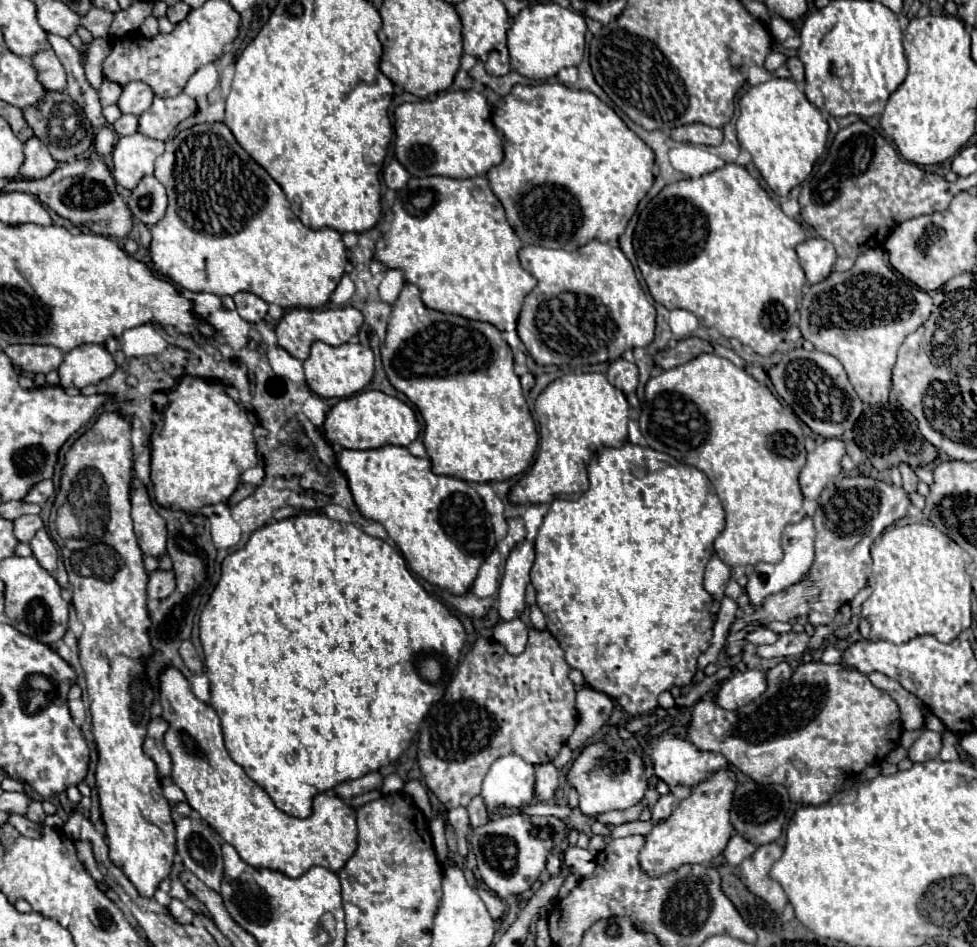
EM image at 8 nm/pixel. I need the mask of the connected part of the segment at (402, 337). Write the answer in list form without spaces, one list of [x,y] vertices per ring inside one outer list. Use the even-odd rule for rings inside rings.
[[[405,284],[389,316],[381,358],[391,386],[403,392],[425,420],[423,442],[433,472],[465,482],[493,482],[531,466],[537,428],[513,372],[509,344],[493,324],[431,310],[421,302],[419,288]]]

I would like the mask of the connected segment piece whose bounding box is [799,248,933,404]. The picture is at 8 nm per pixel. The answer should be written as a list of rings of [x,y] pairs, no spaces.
[[[881,248],[863,252],[847,272],[831,272],[819,284],[809,286],[799,306],[799,330],[815,350],[835,356],[849,376],[857,396],[867,404],[885,404],[891,390],[891,370],[897,348],[931,314],[933,300],[927,292],[909,284],[885,262]]]

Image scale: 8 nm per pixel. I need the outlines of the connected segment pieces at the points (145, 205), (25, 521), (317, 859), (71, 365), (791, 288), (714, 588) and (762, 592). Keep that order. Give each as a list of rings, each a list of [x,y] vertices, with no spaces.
[[[143,176],[137,188],[131,190],[127,206],[131,208],[135,220],[143,224],[157,224],[167,210],[165,186],[155,176]]]
[[[19,516],[13,520],[13,526],[15,526],[15,530],[13,530],[15,538],[19,542],[27,544],[35,536],[37,528],[43,528],[43,522],[39,516]]]
[[[165,668],[159,674],[159,682],[161,718],[169,724],[163,744],[175,762],[175,784],[185,792],[191,808],[255,868],[279,870],[291,878],[299,878],[311,866],[329,866],[329,870],[339,872],[357,848],[355,810],[339,796],[323,792],[313,798],[313,814],[309,818],[287,816],[273,804],[269,794],[231,760],[223,744],[217,712],[191,692],[187,678],[177,668]]]
[[[81,344],[69,352],[69,358],[65,354],[65,360],[57,372],[63,388],[73,384],[81,390],[89,384],[99,384],[101,380],[109,378],[115,368],[117,364],[103,344]]]
[[[725,164],[701,178],[687,178],[665,186],[659,192],[659,202],[653,198],[639,214],[633,246],[653,300],[669,310],[683,308],[693,312],[699,322],[699,338],[701,331],[711,331],[702,326],[713,326],[725,338],[737,338],[757,354],[771,356],[793,320],[797,320],[805,272],[797,260],[795,246],[803,240],[801,224],[785,216],[781,206],[767,196],[743,166]]]
[[[713,556],[707,562],[705,576],[703,576],[703,586],[711,594],[711,598],[721,600],[725,596],[725,586],[729,582],[729,566],[723,564],[717,556]]]
[[[805,516],[801,522],[789,524],[785,528],[783,550],[785,550],[785,556],[783,556],[781,562],[777,562],[777,564],[757,564],[753,574],[749,576],[747,592],[749,592],[751,604],[761,604],[761,600],[765,596],[777,594],[777,592],[793,586],[795,582],[799,582],[809,572],[811,564],[815,562],[815,528],[813,528],[813,518],[811,516]]]

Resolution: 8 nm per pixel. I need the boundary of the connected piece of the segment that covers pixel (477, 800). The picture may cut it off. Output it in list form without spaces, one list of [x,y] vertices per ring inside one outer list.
[[[475,796],[475,798],[471,800],[471,804],[467,806],[467,810],[469,810],[469,820],[471,820],[471,826],[473,826],[473,828],[483,826],[483,824],[489,822],[489,814],[487,814],[487,810],[485,810],[485,804],[483,804],[481,796]]]

